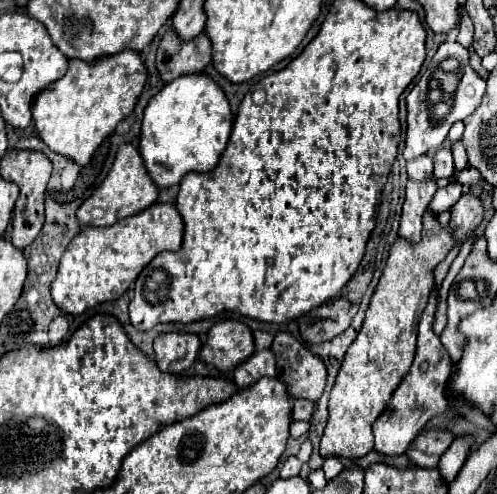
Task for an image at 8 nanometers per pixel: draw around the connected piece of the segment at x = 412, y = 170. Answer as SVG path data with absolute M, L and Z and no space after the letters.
M420 157L418 161L408 161L408 177L416 183L432 179L434 177L432 157Z

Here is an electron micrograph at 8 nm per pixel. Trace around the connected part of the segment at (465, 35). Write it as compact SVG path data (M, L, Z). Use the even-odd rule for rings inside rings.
M464 23L464 25L460 25L458 41L460 41L466 49L470 49L470 47L472 47L472 39L474 39L474 27L472 27L472 23Z

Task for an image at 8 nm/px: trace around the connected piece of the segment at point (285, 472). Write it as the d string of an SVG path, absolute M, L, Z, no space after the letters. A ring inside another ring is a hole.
M288 457L282 471L280 471L280 477L292 477L292 475L298 475L300 473L300 467L302 463L296 459L296 457Z

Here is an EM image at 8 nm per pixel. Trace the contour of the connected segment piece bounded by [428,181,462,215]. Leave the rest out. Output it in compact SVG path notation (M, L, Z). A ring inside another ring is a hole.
M450 181L448 187L438 189L436 195L432 197L432 201L430 201L430 205L428 205L430 213L432 213L432 215L440 215L440 213L448 211L450 207L456 205L456 201L460 199L460 195L462 195L462 185L460 185L458 181Z

